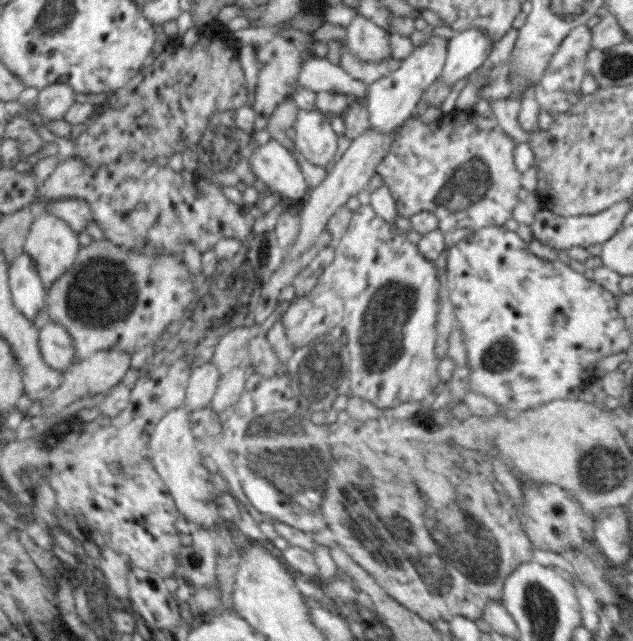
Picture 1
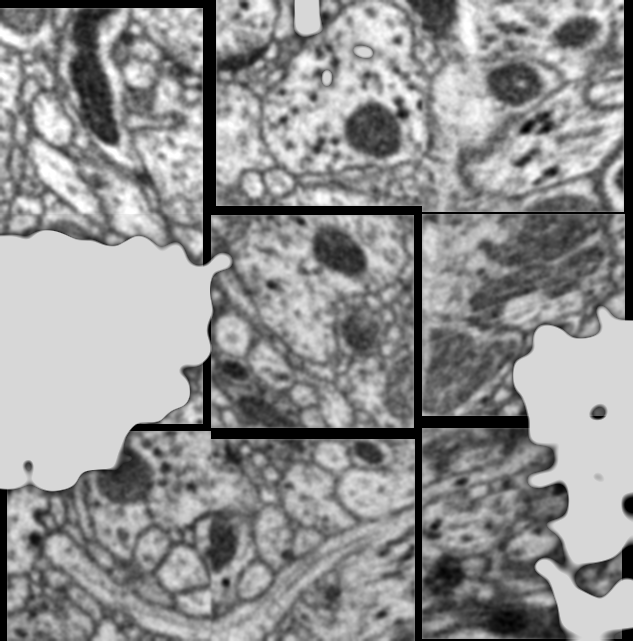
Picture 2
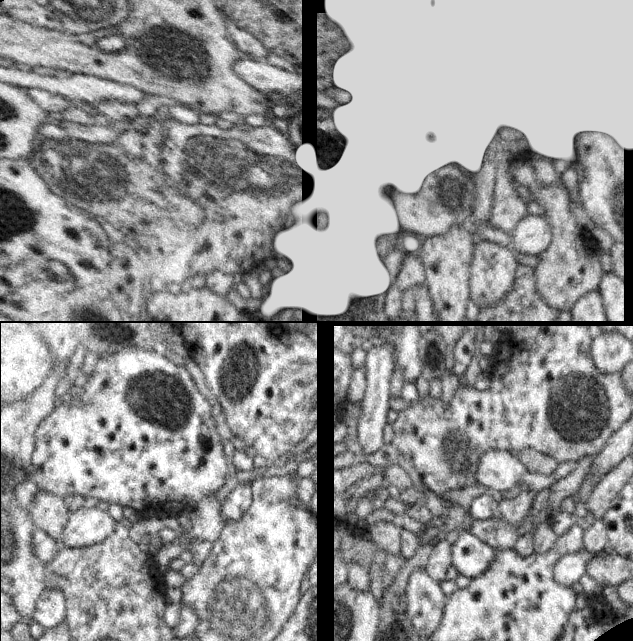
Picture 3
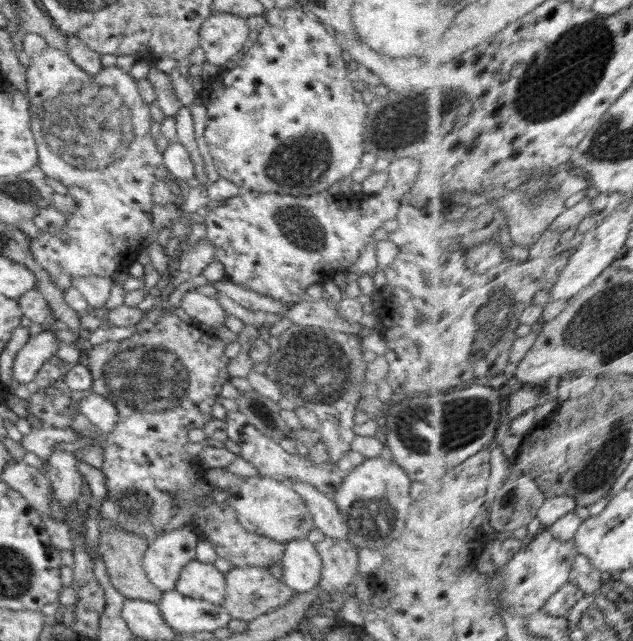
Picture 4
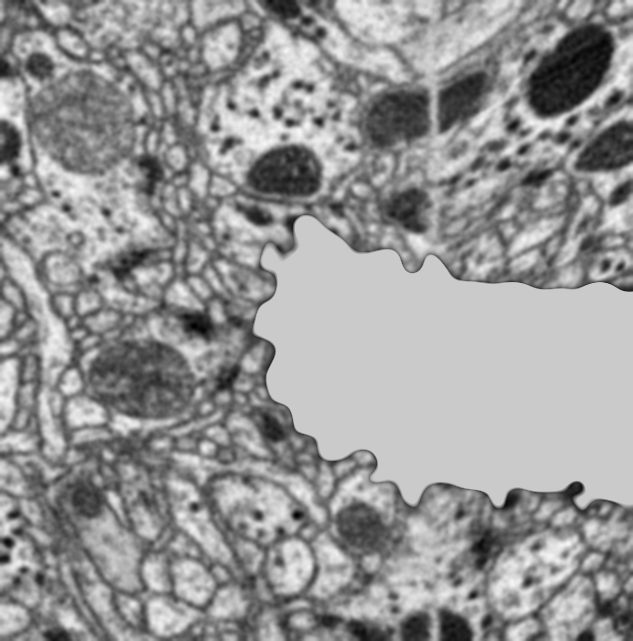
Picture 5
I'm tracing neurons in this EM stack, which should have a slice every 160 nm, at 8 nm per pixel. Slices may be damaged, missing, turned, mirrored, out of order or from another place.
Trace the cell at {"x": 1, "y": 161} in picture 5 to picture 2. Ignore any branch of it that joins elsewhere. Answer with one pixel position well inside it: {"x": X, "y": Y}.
{"x": 51, "y": 121}

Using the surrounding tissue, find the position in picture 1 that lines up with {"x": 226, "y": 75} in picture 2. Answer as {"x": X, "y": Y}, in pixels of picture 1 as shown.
{"x": 529, "y": 179}

